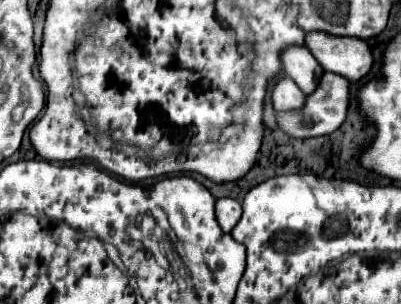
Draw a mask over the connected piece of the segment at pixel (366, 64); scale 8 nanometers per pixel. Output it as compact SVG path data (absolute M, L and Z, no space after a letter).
M310 31L304 37L304 45L324 71L348 77L348 81L362 79L374 61L368 43L358 37L338 37L324 31Z

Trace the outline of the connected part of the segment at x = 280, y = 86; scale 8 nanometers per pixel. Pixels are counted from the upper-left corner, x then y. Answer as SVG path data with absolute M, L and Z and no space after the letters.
M278 77L272 87L272 105L276 111L284 109L298 109L304 103L304 93L290 77Z

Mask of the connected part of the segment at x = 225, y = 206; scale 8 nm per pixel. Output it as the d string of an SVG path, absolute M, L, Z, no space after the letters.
M224 197L224 199L216 201L216 219L224 233L232 231L232 227L238 223L240 215L242 215L242 205L236 199Z

